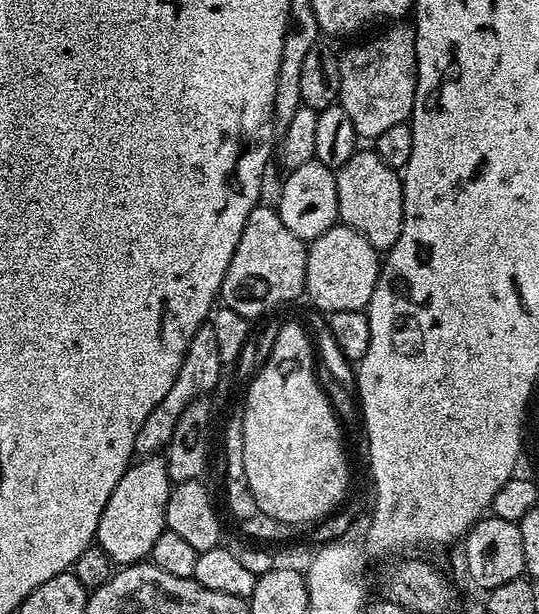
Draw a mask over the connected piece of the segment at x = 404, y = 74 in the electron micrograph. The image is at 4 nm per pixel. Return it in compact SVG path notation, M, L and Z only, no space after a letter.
M397 23L389 32L368 40L365 44L356 44L348 48L340 56L340 99L339 104L350 114L350 122L354 122L357 137L375 138L390 130L390 126L411 121L414 94L416 93L416 29Z

